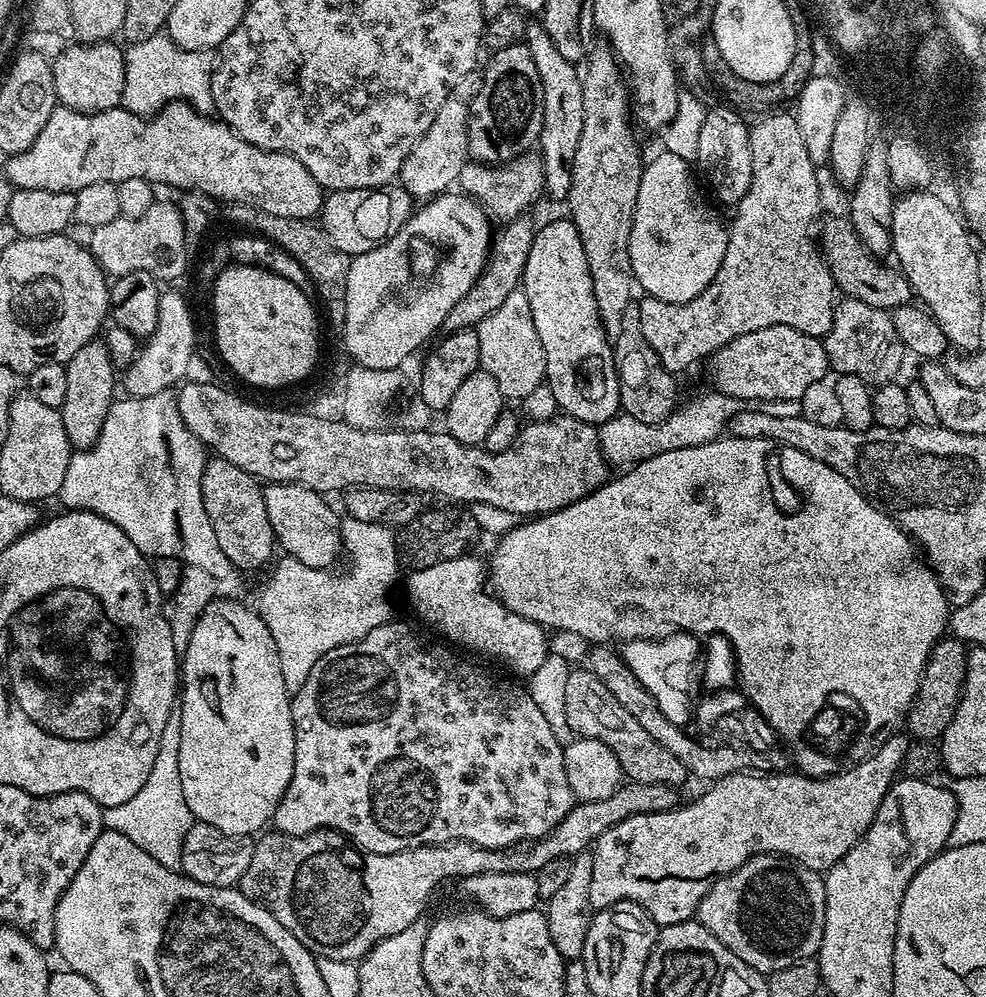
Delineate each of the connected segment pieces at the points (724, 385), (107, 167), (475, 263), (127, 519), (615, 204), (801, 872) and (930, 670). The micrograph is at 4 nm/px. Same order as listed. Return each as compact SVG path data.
M766 326L734 338L713 352L706 367L715 391L741 402L747 400L801 400L810 386L830 372L824 341L819 336L802 334L790 326Z
M175 100L155 116L149 118L128 112L123 106L107 108L105 112L75 112L73 108L57 106L50 114L42 134L34 138L30 150L8 156L6 175L16 188L30 190L54 190L55 192L74 192L95 183L120 185L128 178L146 179L153 186L169 184L172 188L204 192L219 202L247 204L262 212L278 214L282 218L299 216L312 218L324 204L325 189L290 154L285 152L263 152L253 144L247 144L237 136L227 124L211 115L196 111L191 104Z
M438 195L423 205L432 212L432 236L428 236L428 240L448 240L448 244L452 244L452 248L448 248L448 272L436 272L436 284L432 284L432 324L443 325L445 313L472 288L488 263L494 241L494 228L483 206L470 196L452 195Z
M171 391L152 394L150 397L123 399L117 399L113 403L112 409L106 414L106 422L102 426L100 437L96 439L93 448L73 451L66 470L66 478L62 478L62 486L58 497L59 503L64 503L63 507L65 509L93 512L110 522L114 522L114 526L118 526L118 530L122 530L126 534L126 538L130 538L130 542L134 542L136 549L144 553L145 557L178 560L181 565L206 570L206 573L210 574L217 582L223 581L223 576L233 575L234 569L230 560L226 558L226 554L222 554L222 546L218 546L218 538L214 538L214 526L210 526L210 518L206 514L206 506L202 502L202 474L206 463L205 449L200 441L194 439L188 433L187 428L184 427L184 423L180 420L180 414L176 410L176 402Z
M593 47L586 57L588 73L585 71L582 76L582 138L578 138L578 150L574 154L572 185L566 203L567 215L582 238L600 321L609 337L615 338L625 327L624 315L628 312L634 289L628 243L646 160L640 157L640 144L632 129L634 120L630 115L630 88L625 73L611 47L603 47Z
M770 852L751 856L745 864L738 866L738 870L716 880L712 889L702 898L695 914L695 919L706 926L706 930L710 930L710 934L714 934L714 938L718 938L722 946L726 946L738 959L746 962L746 966L765 974L786 970L786 966L800 960L813 959L820 950L825 918L824 876L786 856Z
M944 638L932 647L932 653L924 667L920 691L916 693L916 700L906 717L906 728L909 728L907 731L915 739L936 742L944 735L946 726L950 726L950 718L954 718L954 710L960 701L967 673L968 652L964 641Z

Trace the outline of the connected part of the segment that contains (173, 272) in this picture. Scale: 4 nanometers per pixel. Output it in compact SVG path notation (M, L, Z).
M156 202L146 214L138 218L119 215L112 222L93 227L90 234L92 237L86 240L86 247L109 277L119 278L131 272L149 272L157 281L165 282L164 280L178 279L188 268L187 258L189 259L190 253L186 247L186 220L181 209L179 212L172 204Z

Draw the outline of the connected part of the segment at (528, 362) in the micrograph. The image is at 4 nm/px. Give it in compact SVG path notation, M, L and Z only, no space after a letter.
M517 290L506 302L494 310L475 327L478 334L480 368L498 382L501 397L527 401L532 392L545 383L546 354L542 350L542 338L534 330L534 314L523 290Z

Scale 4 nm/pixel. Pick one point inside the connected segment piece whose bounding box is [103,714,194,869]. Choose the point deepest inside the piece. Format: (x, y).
(157, 819)

